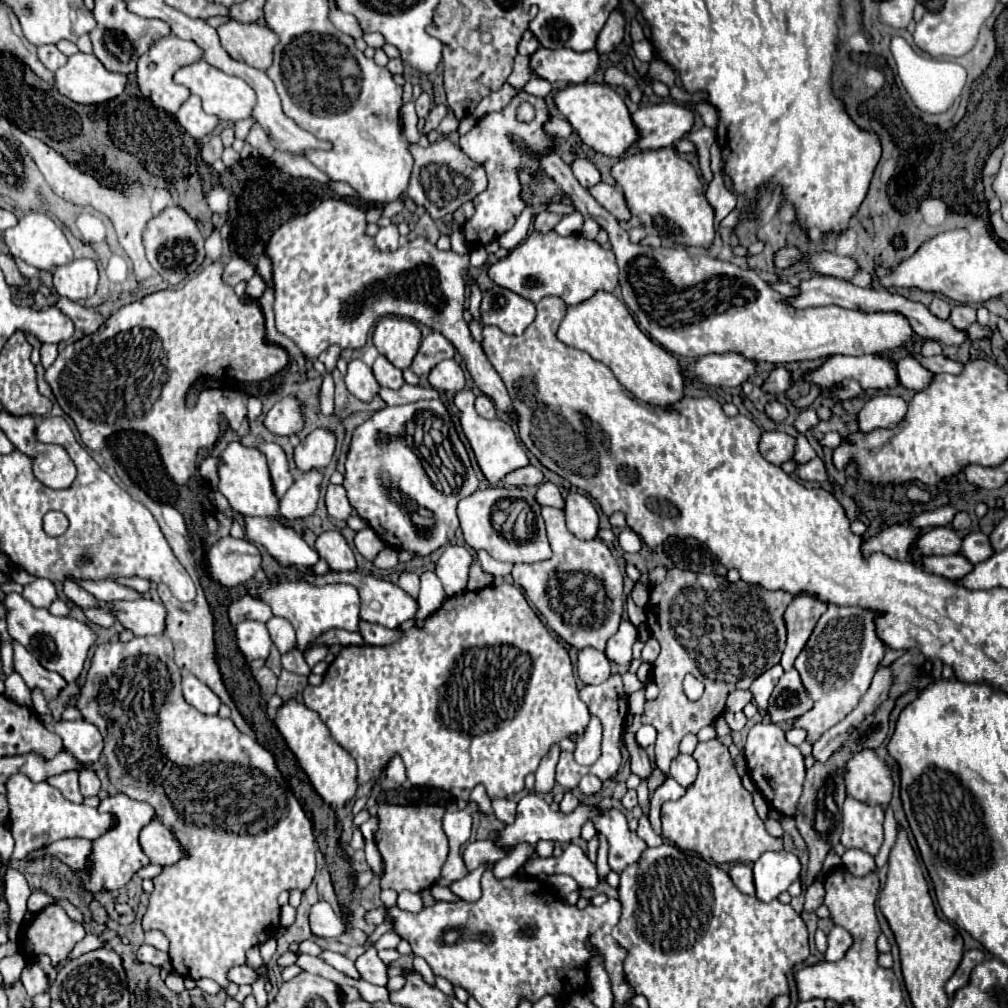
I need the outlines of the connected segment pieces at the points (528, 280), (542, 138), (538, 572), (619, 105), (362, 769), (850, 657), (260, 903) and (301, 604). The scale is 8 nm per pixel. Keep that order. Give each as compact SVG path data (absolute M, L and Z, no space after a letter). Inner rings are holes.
M532 232L522 244L518 244L510 254L502 260L496 260L494 264L488 266L488 276L502 288L508 288L522 298L532 300L534 304L540 302L544 296L558 296L566 304L580 304L588 300L596 290L606 290L612 292L618 284L618 264L614 262L614 252L604 250L598 242L586 240L582 234L572 234L572 236L558 236L556 232L548 234L538 234Z
M518 92L518 94L512 98L512 102L510 102L504 110L486 114L484 118L480 118L480 120L474 124L474 128L472 128L468 134L460 136L460 142L458 142L460 148L462 148L472 160L476 160L478 164L482 164L482 166L486 168L486 174L488 174L488 180L490 180L490 182L488 182L488 188L486 188L482 194L478 194L478 198L474 198L476 212L474 212L474 216L464 224L464 234L466 234L466 242L468 242L468 248L470 248L470 250L474 250L474 248L478 248L478 246L484 246L484 244L488 244L490 240L498 238L500 234L508 232L508 230L514 226L514 222L516 222L516 218L520 216L520 212L526 208L524 200L520 198L518 168L520 168L520 164L524 164L528 170L536 172L536 170L540 170L540 166L538 166L538 162L536 162L534 158L530 158L530 156L518 152L516 146L508 140L508 134L520 136L520 138L528 144L528 148L530 148L532 152L550 152L552 140L550 140L550 138L544 134L544 130L542 130L542 124L546 122L546 118L548 118L548 110L546 110L546 104L544 104L542 98L530 96L530 94L526 94L526 92ZM524 102L530 102L530 104L534 106L534 110L536 110L536 116L534 116L532 122L520 122L520 120L516 118L516 110L518 110L518 106L524 104Z
M542 506L542 518L546 522L552 558L534 564L514 564L514 584L524 590L528 600L546 620L546 626L564 642L574 646L578 652L584 648L604 650L608 638L618 632L624 610L622 572L618 562L600 538L580 540L570 534L562 510Z
M584 82L584 84L572 84L554 94L554 104L558 112L572 124L574 132L580 136L580 140L594 148L596 152L602 152L606 156L622 156L628 148L634 146L638 140L638 130L632 124L630 112L622 100L622 96L604 82Z
M512 584L486 586L486 588L474 590L474 592L464 590L462 594L446 598L444 604L434 614L424 618L422 628L418 628L418 626L410 628L408 632L402 634L400 640L396 640L388 646L344 646L342 652L336 656L336 660L328 666L324 682L320 686L308 686L304 690L304 704L310 710L320 714L324 724L330 728L334 740L354 756L354 760L358 764L356 782L360 786L384 776L388 762L394 756L400 756L404 760L404 766L406 766L408 776L414 786L432 786L432 788L442 788L442 790L452 790L452 788L472 790L476 784L484 784L490 798L506 798L510 794L520 792L524 788L526 774L530 774L538 768L538 762L546 754L546 750L552 744L558 744L562 738L576 734L576 732L582 732L586 728L586 722L590 720L586 704L578 698L578 688L574 682L572 662L570 662L568 652L542 626L540 618L528 606L522 592Z
M828 606L798 654L794 668L798 670L802 686L806 686L806 694L810 694L814 706L802 714L802 718L794 718L792 726L806 730L806 742L814 744L828 728L844 720L870 688L870 682L888 650L876 632L878 616L878 612L868 608Z
M142 636L142 638L134 638L130 642L108 642L108 644L96 646L86 682L80 688L80 694L74 698L74 706L82 712L82 718L86 718L86 722L94 722L94 726L98 726L98 730L102 730L102 738L104 738L102 756L106 762L108 778L116 786L116 790L134 800L154 806L156 818L160 822L168 820L166 824L170 826L170 830L174 832L176 840L180 842L180 846L184 850L184 858L180 858L174 866L164 866L162 872L154 878L154 890L150 894L150 906L142 918L142 928L144 930L160 930L170 940L170 960L178 974L182 974L184 978L192 978L192 980L206 976L206 978L216 980L222 988L226 988L230 984L226 978L226 972L232 966L240 966L246 962L246 958L244 958L246 950L250 946L262 944L264 940L274 936L274 932L278 928L278 918L280 918L278 894L282 890L290 890L290 888L306 890L312 884L312 878L316 872L316 860L314 860L314 842L316 840L312 834L312 822L304 814L300 802L288 790L286 782L282 780L282 774L278 772L274 756L266 748L262 748L254 738L242 736L242 732L234 726L234 722L230 718L220 718L218 714L214 714L214 716L200 714L194 706L190 706L184 700L182 690L180 690L180 668L174 664L172 642L166 636ZM210 784L212 784L212 794L216 794L216 796L212 796L208 792ZM220 800L226 800L226 804L224 806L218 804ZM186 804L190 804L190 808L194 808L192 804L196 804L198 812L186 812Z
M258 570L252 580L246 582L248 594L272 608L274 616L282 616L292 624L296 631L298 650L302 652L312 638L330 630L330 628L344 628L348 632L358 630L358 608L360 598L354 586L350 584L326 584L326 586L312 586L306 582L272 582L266 578L264 570Z

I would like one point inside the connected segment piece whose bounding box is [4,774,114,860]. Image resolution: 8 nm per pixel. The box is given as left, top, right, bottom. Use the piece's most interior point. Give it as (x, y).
(39, 815)

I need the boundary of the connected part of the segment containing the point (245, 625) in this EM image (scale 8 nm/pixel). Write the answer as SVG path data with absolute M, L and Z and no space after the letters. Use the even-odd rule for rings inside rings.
M246 620L236 626L236 642L248 662L258 658L260 660L268 658L272 648L272 640L266 630L266 624L254 622L254 620Z

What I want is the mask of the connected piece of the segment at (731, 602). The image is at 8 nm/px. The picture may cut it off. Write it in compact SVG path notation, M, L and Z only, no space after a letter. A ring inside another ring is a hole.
M672 568L668 570L666 580L658 586L650 588L650 600L646 604L648 614L648 630L660 642L660 656L652 664L652 682L658 686L660 694L656 700L646 702L642 724L652 724L658 730L656 738L656 766L668 776L670 762L678 756L678 744L688 732L698 732L702 726L716 722L716 718L724 712L728 694L734 690L748 690L754 678L780 662L784 642L786 642L786 626L782 614L792 596L782 590L766 590L758 584L730 584L726 578L718 574L696 574L690 570ZM692 674L704 684L704 694L696 702L688 700L682 688L684 676Z

